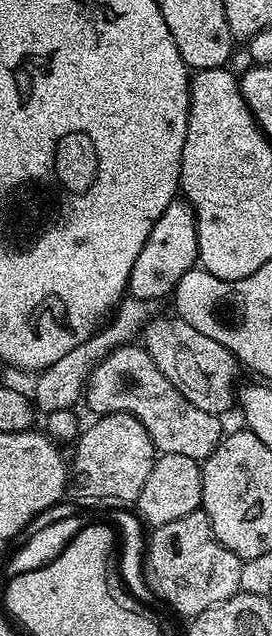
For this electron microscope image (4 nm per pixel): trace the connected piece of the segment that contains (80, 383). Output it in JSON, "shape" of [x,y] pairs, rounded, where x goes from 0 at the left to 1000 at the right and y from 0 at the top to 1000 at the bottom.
{"shape":[[[478,465],[456,467],[390,509],[338,525],[327,535],[313,535],[313,541],[283,541],[268,553],[239,553],[224,566],[173,575],[165,582],[140,583],[132,594],[143,596],[129,601],[129,619],[121,618],[132,646],[265,643],[279,637],[272,632],[309,624],[342,579],[357,579],[357,572],[371,572],[371,566],[386,566],[386,560],[401,560],[430,547],[485,542],[537,519],[563,498],[555,486],[563,481],[551,475]]]}

